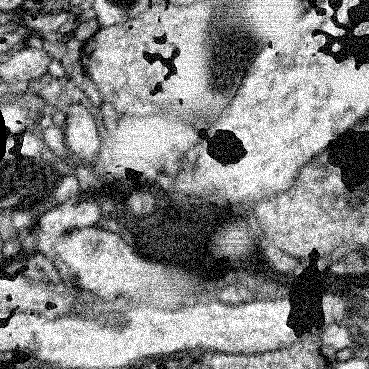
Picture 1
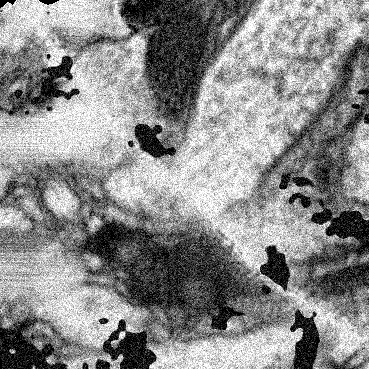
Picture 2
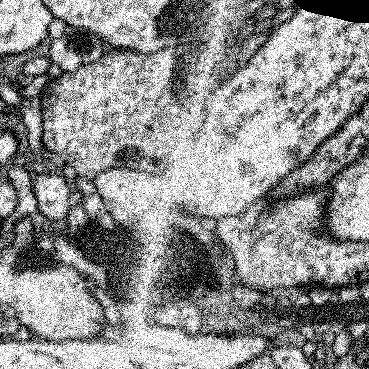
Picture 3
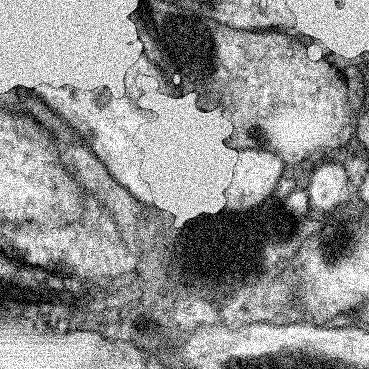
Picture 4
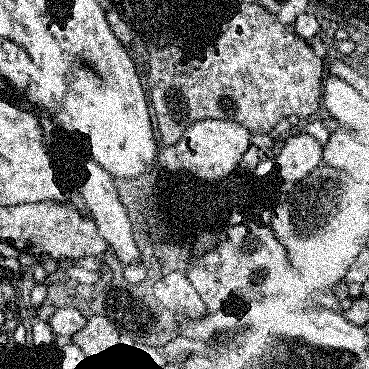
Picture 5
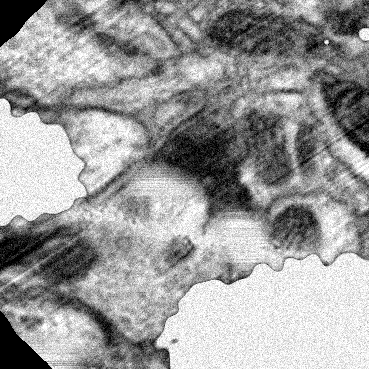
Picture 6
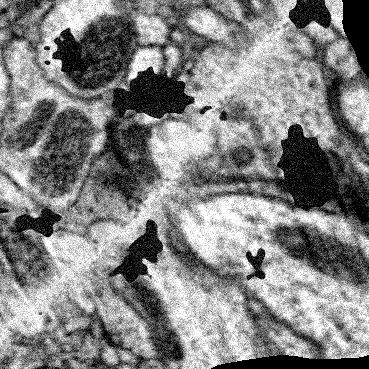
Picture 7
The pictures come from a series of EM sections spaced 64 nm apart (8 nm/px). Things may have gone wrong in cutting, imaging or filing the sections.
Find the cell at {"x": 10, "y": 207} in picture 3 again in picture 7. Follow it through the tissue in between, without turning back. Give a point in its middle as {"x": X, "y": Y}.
{"x": 149, "y": 30}

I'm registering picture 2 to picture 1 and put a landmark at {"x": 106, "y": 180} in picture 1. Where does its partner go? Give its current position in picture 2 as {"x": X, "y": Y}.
{"x": 89, "y": 236}

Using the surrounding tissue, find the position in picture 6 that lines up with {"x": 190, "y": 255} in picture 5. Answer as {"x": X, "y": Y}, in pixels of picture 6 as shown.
{"x": 243, "y": 115}

